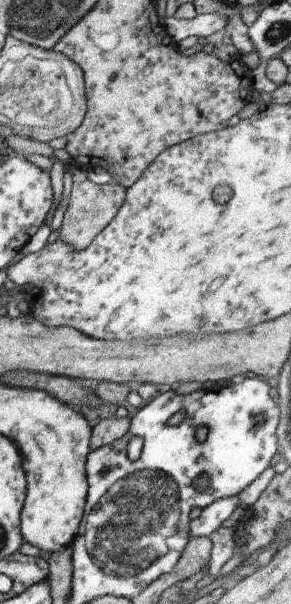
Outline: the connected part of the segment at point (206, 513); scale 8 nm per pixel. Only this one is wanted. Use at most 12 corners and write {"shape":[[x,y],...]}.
{"shape":[[235,496],[201,509],[189,522],[189,537],[211,535],[233,513]]}

